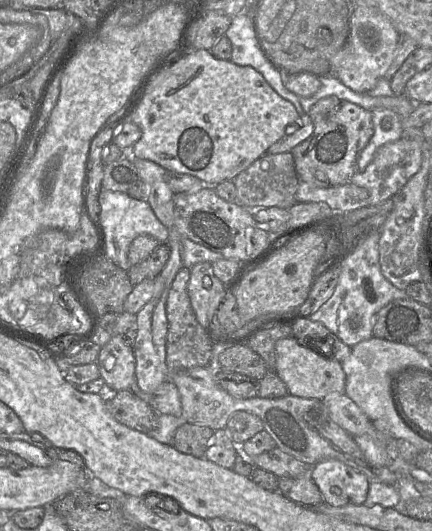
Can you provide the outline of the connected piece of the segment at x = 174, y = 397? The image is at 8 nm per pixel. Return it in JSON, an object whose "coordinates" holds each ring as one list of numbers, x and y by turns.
{"coordinates":[[171,380,161,384,152,394,144,394,140,391,136,382,134,382,130,390,146,401,159,414,181,416,182,405,180,394]]}

